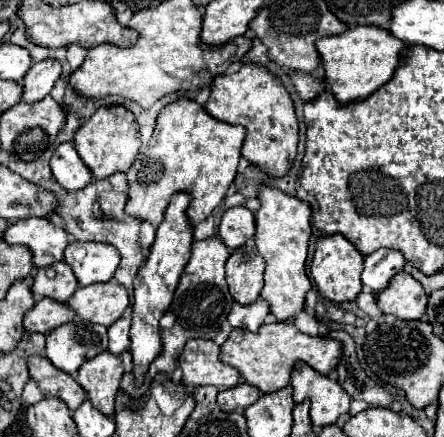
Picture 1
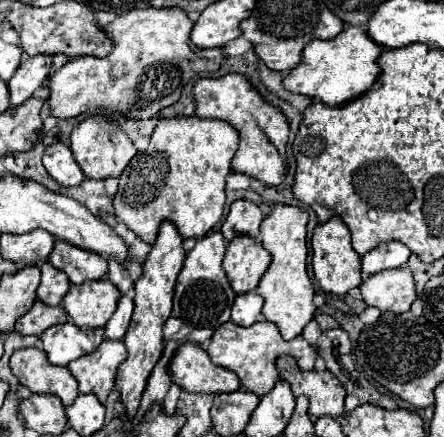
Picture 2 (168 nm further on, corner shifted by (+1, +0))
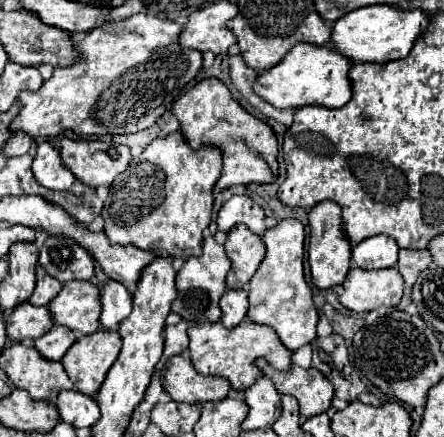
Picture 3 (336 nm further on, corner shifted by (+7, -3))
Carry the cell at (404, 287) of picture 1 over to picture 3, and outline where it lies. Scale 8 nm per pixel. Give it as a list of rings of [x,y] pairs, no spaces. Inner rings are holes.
[[[353,267],[343,283],[339,301],[357,313],[367,313],[377,307],[397,307],[403,297],[403,277],[391,267],[387,271],[365,271]]]

